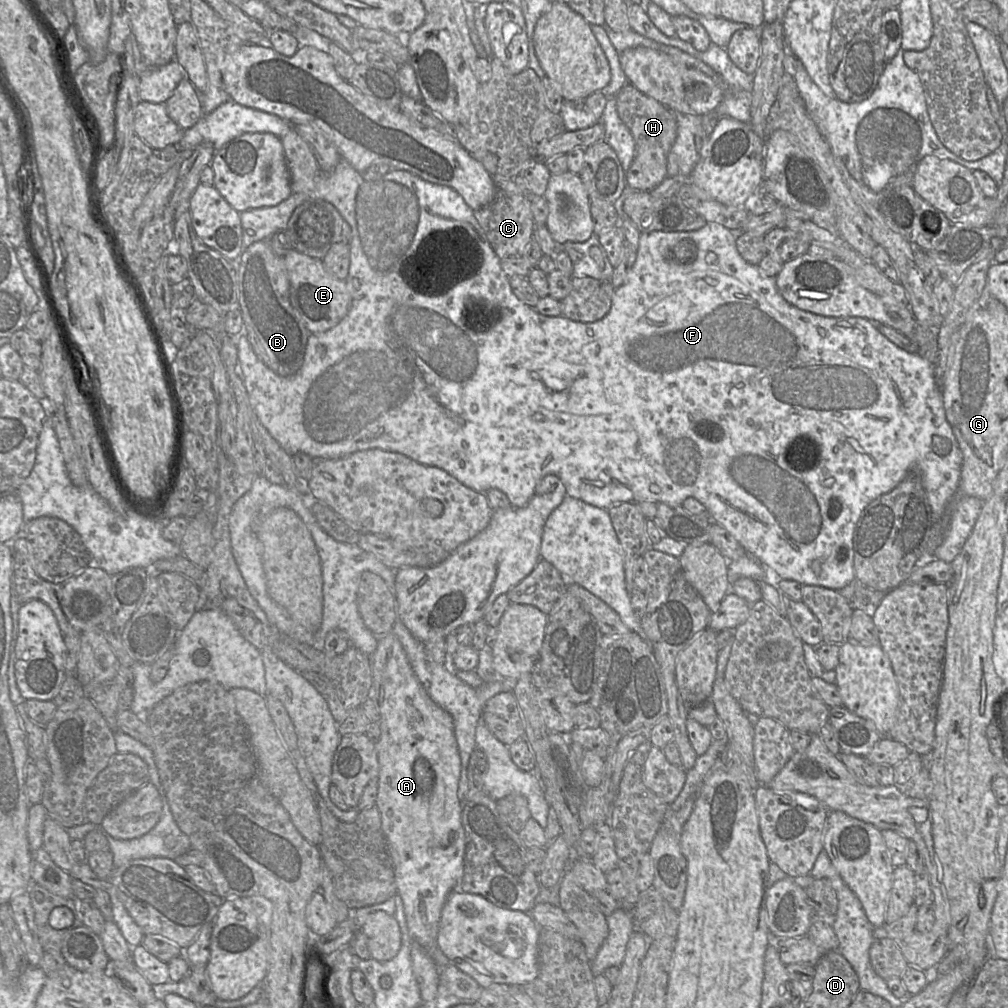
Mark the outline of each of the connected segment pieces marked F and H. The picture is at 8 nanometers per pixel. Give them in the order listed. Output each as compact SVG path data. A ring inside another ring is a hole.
M341 160L336 168L331 172L320 170L315 178L314 188L310 193L297 194L293 193L289 198L276 206L262 207L240 212L241 225L243 229L244 249L248 248L254 242L267 239L273 234L283 232L287 227L289 219L293 214L312 213L322 214L332 211L334 206L348 223L351 236L350 245L350 268L346 283L352 294L352 302L347 316L334 328L321 334L312 335L307 343L304 355L304 362L300 371L291 377L282 377L268 368L255 354L248 337L242 336L237 345L238 360L243 374L243 381L247 390L251 406L270 434L278 443L293 455L296 452L306 453L313 458L337 458L345 457L356 452L380 449L390 452L396 452L408 456L409 458L425 465L435 466L447 471L465 486L481 493L486 493L490 489L499 489L508 497L512 507L521 508L525 506L535 493L539 481L546 475L554 474L563 482L567 495L561 504L550 514L545 522L541 546L540 558L551 563L566 579L578 584L593 595L605 602L621 618L622 622L630 629L646 640L646 635L642 628L640 617L634 612L630 594L627 591L624 570L623 550L612 526L611 519L606 509L620 502L641 502L650 501L655 503L666 503L673 507L682 506L683 501L688 497L699 500L706 507L710 518L714 523L723 526L733 537L744 547L746 552L756 558L769 570L772 570L779 579L794 580L802 585L821 586L832 590L840 591L850 584L857 583L854 571L854 550L853 550L853 533L856 524L863 510L876 498L893 490L909 474L916 473L920 475L923 489L926 492L928 503L933 513L933 523L940 520L942 528L942 541L934 552L934 558L943 560L949 564L960 553L967 538L971 534L973 527L981 513L983 501L958 494L958 486L961 475L963 456L958 442L953 434L951 425L948 423L945 415L943 397L941 388L935 380L935 367L930 361L921 358L918 354L911 354L900 349L889 341L875 327L875 323L862 317L829 317L813 314L796 308L789 304L779 293L775 276L763 274L757 265L749 264L739 254L736 247L738 237L737 231L732 231L722 224L708 222L704 227L696 231L653 231L641 233L639 245L637 248L637 258L632 270L629 272L625 282L615 290L612 299L611 310L602 320L583 324L573 322L564 317L547 317L540 315L533 308L526 306L513 293L509 277L501 268L501 259L497 256L491 247L485 232L474 216L474 210L465 202L463 197L453 188L445 185L435 184L426 181L417 175L404 170L392 170L386 174L380 175L371 171L359 172L355 170L346 160Z
M630 83L617 94L616 104L618 115L631 132L636 144L634 159L626 171L627 188L631 190L654 189L667 175L667 158L677 137L676 114Z

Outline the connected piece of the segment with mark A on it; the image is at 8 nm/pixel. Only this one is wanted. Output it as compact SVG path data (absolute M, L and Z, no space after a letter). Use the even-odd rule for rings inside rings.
M396 634L379 638L371 655L371 665L374 701L379 708L381 729L381 736L375 743L379 762L375 807L380 812L382 830L393 861L397 895L402 900L409 935L430 955L436 947L443 906L449 894L458 889L464 873L465 832L461 820L462 802L458 798L461 759L453 717L428 695Z

